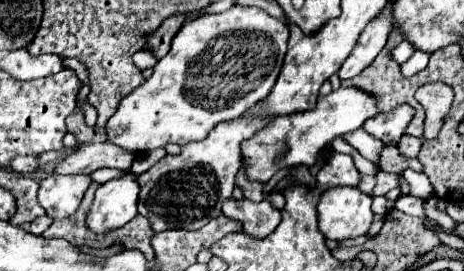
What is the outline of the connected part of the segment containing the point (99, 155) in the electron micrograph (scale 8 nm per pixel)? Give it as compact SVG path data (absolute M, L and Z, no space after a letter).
M86 143L80 145L72 155L68 155L64 161L60 161L54 169L54 173L60 175L74 175L84 173L90 175L96 169L102 167L116 167L122 171L128 171L136 155L128 155L128 151L120 151L118 147L112 147L112 143Z

